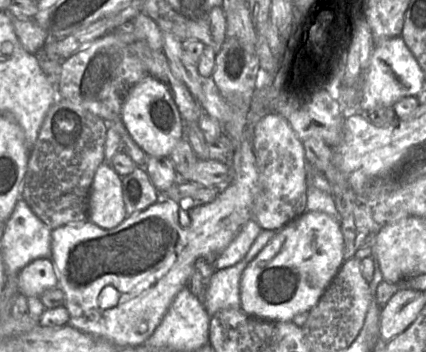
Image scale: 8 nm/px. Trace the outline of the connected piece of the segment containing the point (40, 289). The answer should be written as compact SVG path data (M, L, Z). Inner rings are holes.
M39 258L17 273L19 290L26 297L39 297L46 290L57 287L55 265L51 258Z

